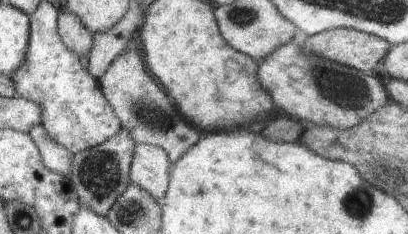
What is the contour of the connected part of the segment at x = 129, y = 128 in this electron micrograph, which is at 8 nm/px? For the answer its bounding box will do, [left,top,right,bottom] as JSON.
[98,46,202,165]

